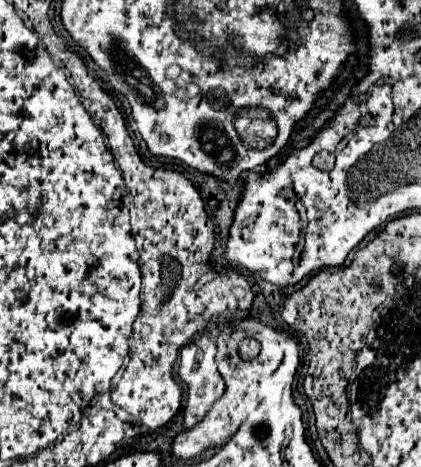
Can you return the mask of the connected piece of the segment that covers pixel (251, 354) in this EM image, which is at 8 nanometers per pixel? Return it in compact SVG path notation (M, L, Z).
M246 338L239 344L239 355L242 359L254 359L259 353L260 345L254 338Z

